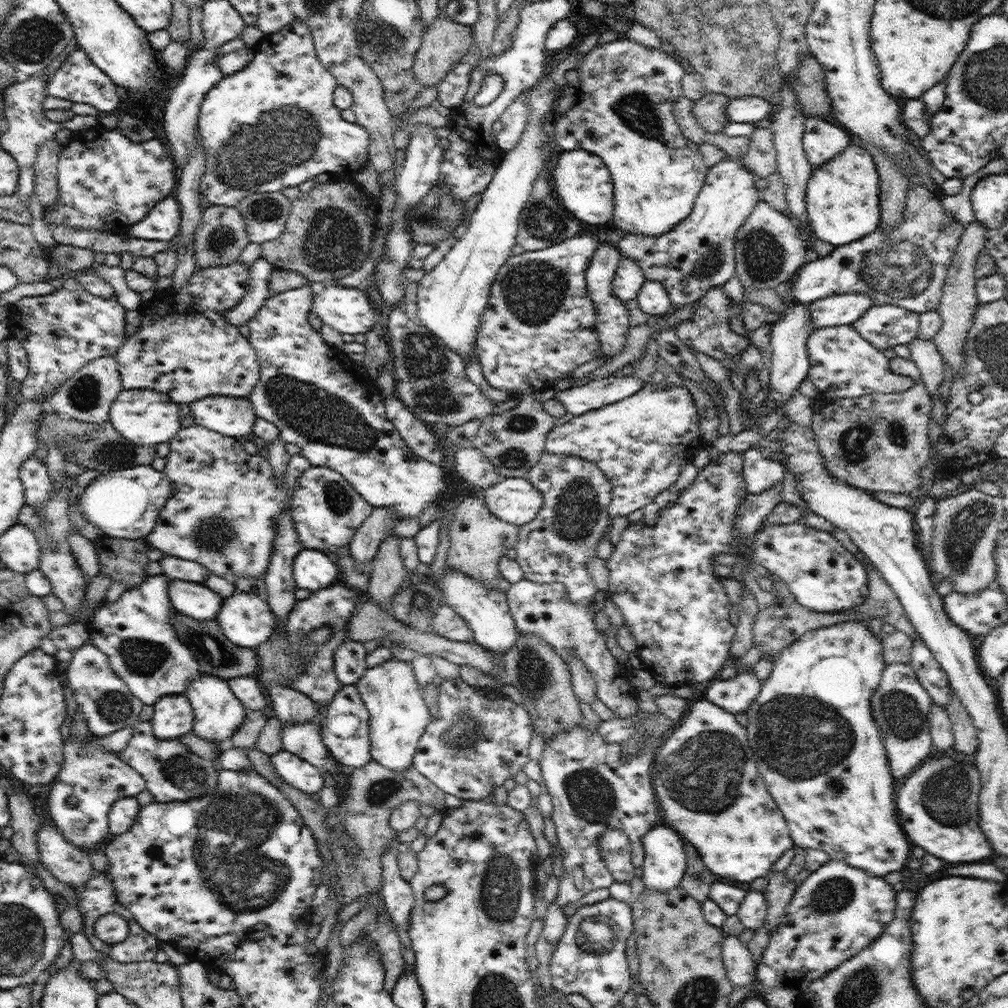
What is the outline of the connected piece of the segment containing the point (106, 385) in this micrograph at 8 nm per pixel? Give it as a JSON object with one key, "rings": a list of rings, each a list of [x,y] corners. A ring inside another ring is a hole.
{"rings":[[[115,356],[95,358],[80,368],[72,378],[55,390],[45,403],[45,410],[57,413],[64,419],[76,419],[82,422],[101,423],[109,420],[109,410],[114,399],[123,390],[118,364]]]}

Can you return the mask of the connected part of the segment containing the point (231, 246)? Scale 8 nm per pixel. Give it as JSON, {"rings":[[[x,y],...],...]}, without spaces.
{"rings":[[[205,205],[202,222],[193,236],[197,269],[227,265],[239,260],[240,253],[249,243],[246,225],[243,214],[236,207]]]}

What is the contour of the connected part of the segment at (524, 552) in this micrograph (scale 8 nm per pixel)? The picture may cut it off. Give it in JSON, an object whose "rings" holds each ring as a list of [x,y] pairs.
{"rings":[[[545,451],[540,455],[540,460],[528,471],[528,474],[524,476],[528,479],[541,493],[544,497],[544,504],[540,509],[539,514],[532,522],[527,522],[520,526],[520,532],[518,533],[518,540],[512,548],[514,553],[514,558],[518,561],[521,569],[524,571],[524,579],[536,582],[538,584],[542,583],[562,583],[566,587],[566,595],[572,602],[587,602],[590,600],[599,589],[596,587],[590,573],[586,570],[586,563],[596,555],[596,547],[598,542],[603,540],[608,535],[608,529],[610,528],[612,517],[609,515],[609,504],[611,501],[612,483],[606,478],[606,475],[596,466],[593,462],[586,460],[585,458],[576,457],[574,455],[554,455]]]}

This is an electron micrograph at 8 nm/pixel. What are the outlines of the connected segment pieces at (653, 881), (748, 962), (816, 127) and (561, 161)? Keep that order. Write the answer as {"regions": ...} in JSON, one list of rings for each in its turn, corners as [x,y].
{"regions":[[[[659,823],[643,836],[642,846],[645,856],[641,878],[645,888],[656,892],[677,888],[686,872],[687,862],[684,842],[676,830]]],[[[726,935],[721,955],[733,988],[745,986],[749,989],[756,980],[757,962],[752,958],[747,943],[742,942],[738,935]]],[[[808,117],[805,122],[803,149],[813,168],[832,160],[853,141],[852,135],[833,119]]],[[[584,149],[561,151],[553,173],[554,190],[575,219],[590,225],[604,225],[613,218],[613,178],[600,156]]]]}

